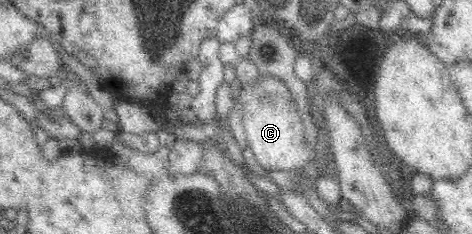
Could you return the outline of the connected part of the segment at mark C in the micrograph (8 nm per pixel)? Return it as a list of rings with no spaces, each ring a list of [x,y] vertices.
[[[258,73],[253,82],[240,83],[240,90],[233,96],[234,104],[238,104],[239,118],[243,134],[245,134],[246,148],[249,148],[259,166],[267,171],[282,172],[282,170],[302,169],[309,160],[309,149],[305,143],[303,123],[298,113],[297,105],[290,95],[288,86],[271,74]]]

